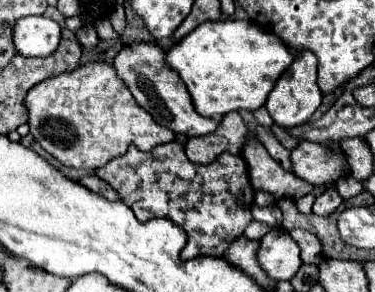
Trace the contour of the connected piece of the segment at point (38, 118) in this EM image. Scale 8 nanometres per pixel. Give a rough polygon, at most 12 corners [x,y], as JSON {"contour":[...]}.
{"contour":[[109,63],[25,97],[31,135],[67,167],[97,169],[175,139]]}

